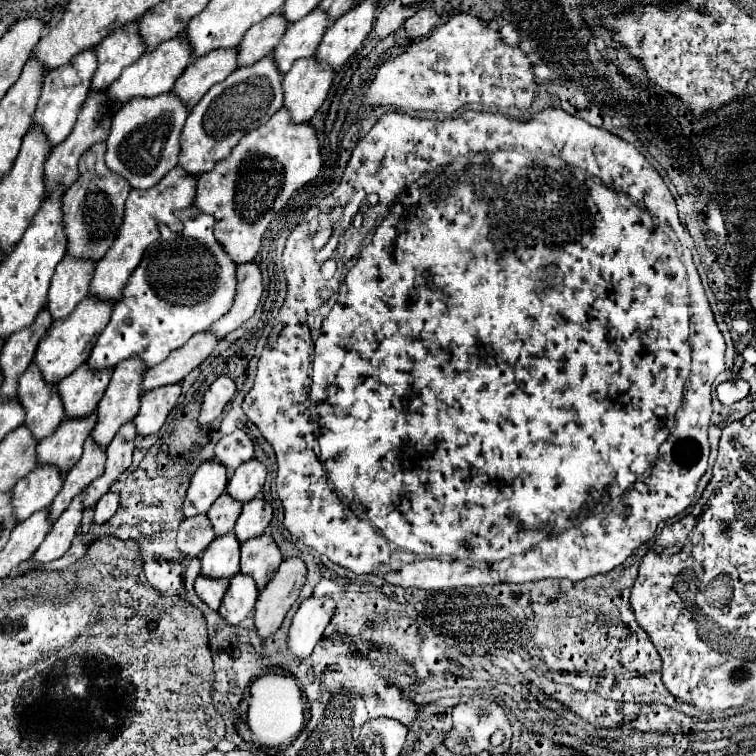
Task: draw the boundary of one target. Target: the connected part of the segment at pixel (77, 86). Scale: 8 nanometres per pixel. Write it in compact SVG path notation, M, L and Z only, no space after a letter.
M83 51L81 55L75 55L75 59L71 59L71 63L51 71L45 81L43 81L43 89L33 113L33 123L31 129L41 129L43 135L47 137L47 141L51 143L51 147L63 143L69 133L73 131L73 125L77 121L77 115L89 95L89 83L91 77L97 69L97 59L93 55L93 51Z

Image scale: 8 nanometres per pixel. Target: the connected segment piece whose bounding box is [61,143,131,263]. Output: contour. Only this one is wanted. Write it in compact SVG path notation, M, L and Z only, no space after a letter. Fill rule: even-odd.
M95 143L87 153L79 159L79 179L65 191L61 199L63 211L63 231L67 235L67 255L75 259L93 259L95 263L107 253L115 235L119 233L119 225L123 223L123 205L131 191L129 183L123 179L123 189L119 193L109 193L107 179L113 175L105 167L105 143Z

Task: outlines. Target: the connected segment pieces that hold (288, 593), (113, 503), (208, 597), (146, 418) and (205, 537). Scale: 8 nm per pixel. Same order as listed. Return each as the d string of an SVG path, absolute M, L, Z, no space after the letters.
M299 557L285 559L275 577L265 585L255 603L255 631L259 637L271 637L283 623L283 617L297 601L305 585L307 569Z
M111 491L105 493L105 495L97 501L97 505L95 505L93 523L95 523L95 525L103 525L103 523L107 523L107 521L115 515L117 505L119 505L119 495L117 495L117 493L111 493Z
M199 575L195 581L195 593L203 603L217 611L223 601L223 595L227 593L227 583L229 583L227 579L205 579Z
M179 383L147 391L141 397L139 413L133 419L137 435L145 437L145 435L157 433L163 427L169 411L175 407L179 393L181 393L181 385Z
M195 515L185 519L177 531L177 547L185 557L201 557L201 553L215 539L213 527L207 515Z

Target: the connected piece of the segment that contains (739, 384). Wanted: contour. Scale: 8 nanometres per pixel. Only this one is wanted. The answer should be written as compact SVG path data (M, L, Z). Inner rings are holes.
M731 379L717 387L717 397L723 405L733 405L735 401L741 401L749 395L749 383L743 379Z

